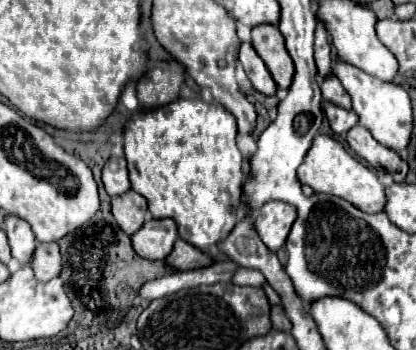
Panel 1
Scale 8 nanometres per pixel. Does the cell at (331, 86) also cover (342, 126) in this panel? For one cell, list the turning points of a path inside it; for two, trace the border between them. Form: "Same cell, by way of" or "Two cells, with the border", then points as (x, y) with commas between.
Two cells, with the border (323, 100), (336, 104), (338, 105), (338, 107), (346, 108), (347, 110), (352, 109)

